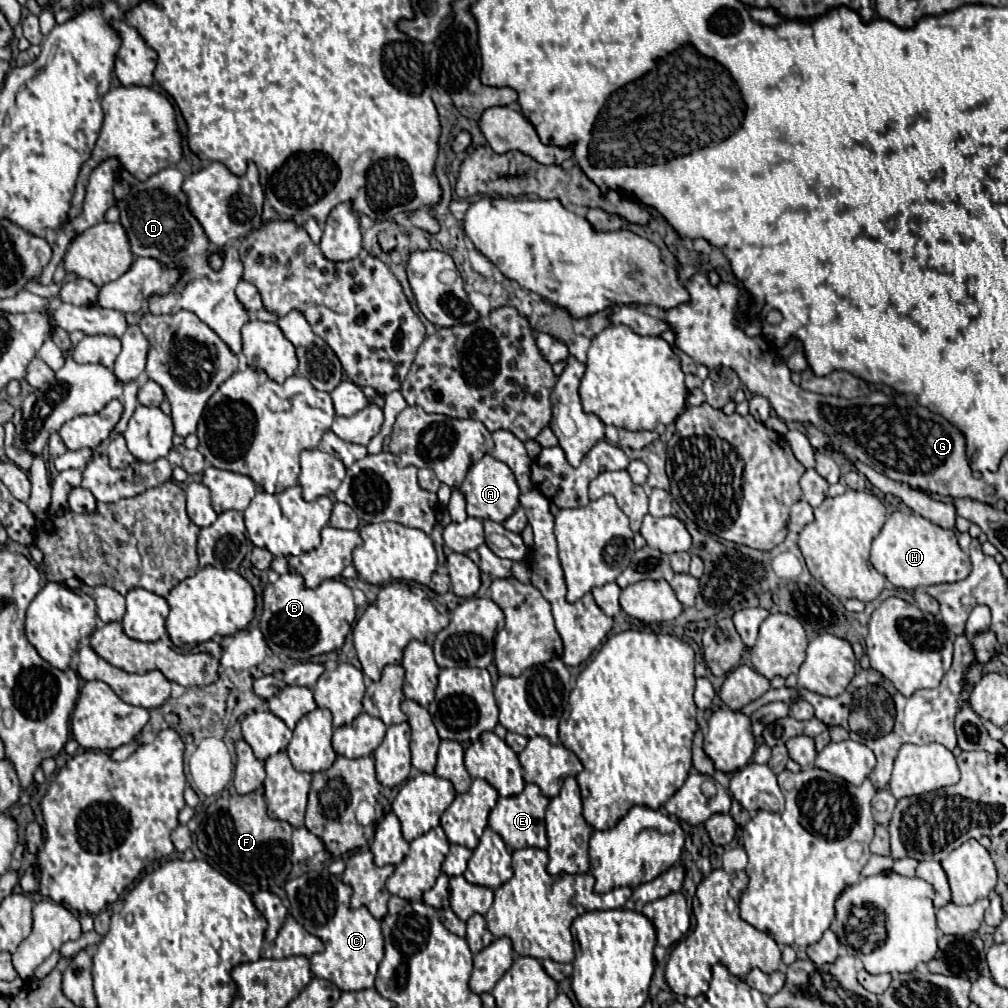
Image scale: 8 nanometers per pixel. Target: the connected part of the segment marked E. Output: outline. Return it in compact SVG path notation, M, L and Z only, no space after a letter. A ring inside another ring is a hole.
M526 784L522 794L498 798L498 804L490 810L488 826L502 836L502 840L506 842L506 848L510 852L520 850L520 848L546 848L548 838L546 838L544 812L548 808L548 802L550 800L540 792L540 788L536 784Z

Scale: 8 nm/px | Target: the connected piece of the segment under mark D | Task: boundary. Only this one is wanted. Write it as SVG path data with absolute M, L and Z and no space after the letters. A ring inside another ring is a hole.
M166 168L148 178L146 182L140 182L132 186L130 196L124 200L118 200L120 206L120 222L128 230L130 246L136 256L148 256L148 258L160 258L160 262L166 262L170 266L182 266L186 272L180 278L180 284L174 292L162 296L162 298L150 298L148 308L152 314L174 314L176 310L192 310L196 316L208 324L234 354L242 352L242 326L250 320L246 308L236 298L236 284L242 280L244 266L240 262L240 254L234 246L224 246L226 258L220 272L214 272L206 258L210 252L208 238L198 224L198 220L190 214L186 204L186 194L182 192L182 172L176 168Z

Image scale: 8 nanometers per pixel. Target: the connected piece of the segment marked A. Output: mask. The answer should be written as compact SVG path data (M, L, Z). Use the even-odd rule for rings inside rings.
M486 454L480 462L472 464L472 468L468 470L468 476L464 478L464 482L460 484L458 490L466 498L468 516L476 516L476 518L482 518L482 520L494 520L494 522L504 522L518 508L520 490L518 490L518 484L516 484L516 478L514 478L512 470L504 462L492 458L490 454Z

